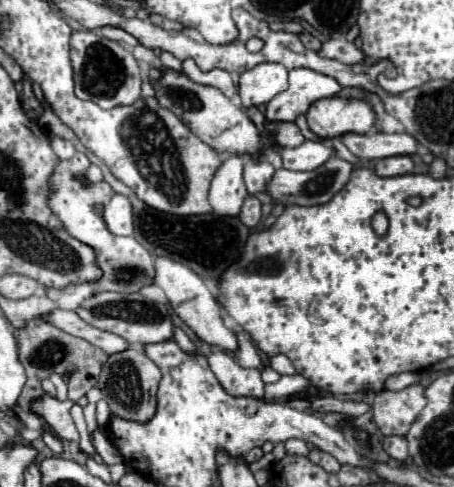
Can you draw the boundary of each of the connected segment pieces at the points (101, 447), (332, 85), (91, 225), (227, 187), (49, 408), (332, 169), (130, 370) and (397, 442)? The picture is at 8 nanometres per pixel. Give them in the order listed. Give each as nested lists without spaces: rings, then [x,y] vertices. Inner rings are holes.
[[[95,431],[95,449],[97,449],[97,453],[103,457],[103,461],[105,461],[107,465],[123,463],[121,453],[119,453],[119,451],[111,445],[111,441],[109,441],[105,435],[101,435],[99,431]]]
[[[293,69],[293,71],[289,71],[289,89],[275,95],[267,103],[265,117],[271,121],[295,121],[297,115],[307,113],[311,103],[315,103],[317,99],[323,99],[323,97],[335,97],[339,91],[341,91],[341,85],[333,77],[315,73],[313,69]]]
[[[75,153],[71,159],[59,161],[49,177],[49,209],[59,217],[59,221],[63,223],[63,229],[75,237],[77,241],[89,245],[95,249],[95,263],[99,265],[99,269],[103,271],[103,275],[95,281],[95,293],[103,293],[103,291],[119,291],[119,293],[137,293],[141,287],[145,285],[153,285],[155,279],[155,259],[147,253],[147,249],[143,249],[143,245],[139,245],[139,241],[133,239],[121,239],[117,235],[113,235],[103,217],[83,217],[85,215],[97,215],[99,213],[99,205],[105,205],[107,201],[111,201],[111,197],[115,195],[115,191],[105,183],[91,183],[83,177],[83,153]]]
[[[231,155],[221,163],[211,181],[209,203],[215,215],[237,217],[245,197],[247,189],[243,183],[243,157]]]
[[[43,397],[43,399],[37,399],[33,403],[33,413],[41,415],[47,425],[53,429],[53,433],[61,439],[69,439],[69,441],[79,441],[79,433],[75,429],[75,423],[73,423],[73,417],[69,413],[73,401],[59,401],[59,399],[53,399],[53,397]]]
[[[333,157],[331,161],[327,161],[323,167],[309,171],[309,173],[299,173],[299,171],[289,171],[289,169],[277,169],[271,177],[271,181],[267,183],[267,193],[271,195],[271,199],[279,205],[323,205],[327,203],[337,191],[343,189],[343,185],[347,183],[349,175],[353,171],[353,165],[347,163],[345,159]]]
[[[127,349],[123,353],[115,353],[103,365],[99,375],[99,389],[103,399],[109,403],[113,417],[123,417],[125,421],[147,423],[155,417],[157,409],[157,387],[161,381],[159,367],[141,351],[141,349]]]
[[[385,437],[383,441],[383,449],[387,451],[387,455],[391,459],[397,459],[397,461],[405,461],[407,459],[407,441],[405,437]]]

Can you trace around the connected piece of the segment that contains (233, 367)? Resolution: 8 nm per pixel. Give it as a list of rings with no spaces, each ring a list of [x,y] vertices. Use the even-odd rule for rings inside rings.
[[[225,351],[211,353],[209,367],[215,373],[217,381],[223,385],[223,389],[233,397],[255,397],[255,399],[263,397],[261,371],[237,365],[237,361],[229,353]]]

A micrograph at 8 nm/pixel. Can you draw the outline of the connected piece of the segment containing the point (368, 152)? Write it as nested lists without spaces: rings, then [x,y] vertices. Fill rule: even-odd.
[[[347,133],[341,137],[345,147],[359,159],[383,159],[395,155],[415,155],[419,143],[409,133]]]

